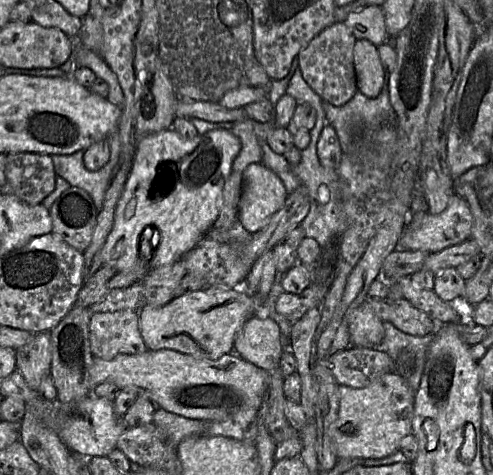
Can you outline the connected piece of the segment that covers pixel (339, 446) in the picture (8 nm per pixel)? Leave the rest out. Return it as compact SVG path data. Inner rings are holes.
M396 372L386 373L369 385L352 388L339 385L337 418L328 435L338 459L379 459L399 450L402 439L411 434L415 391Z

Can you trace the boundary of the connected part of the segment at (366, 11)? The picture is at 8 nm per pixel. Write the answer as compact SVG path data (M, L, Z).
M365 5L360 10L350 13L343 23L356 39L366 39L376 46L388 40L384 13L380 6Z

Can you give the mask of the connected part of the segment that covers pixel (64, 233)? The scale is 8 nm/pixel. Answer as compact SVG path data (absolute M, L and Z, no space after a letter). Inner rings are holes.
M70 186L50 208L52 233L69 246L84 253L96 226L97 211L90 195Z

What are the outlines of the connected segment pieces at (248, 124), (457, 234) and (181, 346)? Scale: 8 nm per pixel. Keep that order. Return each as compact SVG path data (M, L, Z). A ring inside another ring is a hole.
M251 119L232 122L230 132L241 142L241 149L234 159L232 169L236 173L243 173L245 168L253 163L261 163L261 142L267 139L268 134L276 127L275 120L260 123Z
M454 194L443 212L427 212L421 216L418 225L406 229L396 250L440 252L470 239L472 227L473 215L468 204Z
M211 286L174 297L162 306L143 306L139 330L150 351L169 349L197 359L217 360L233 352L238 333L252 316L254 301L243 288Z

